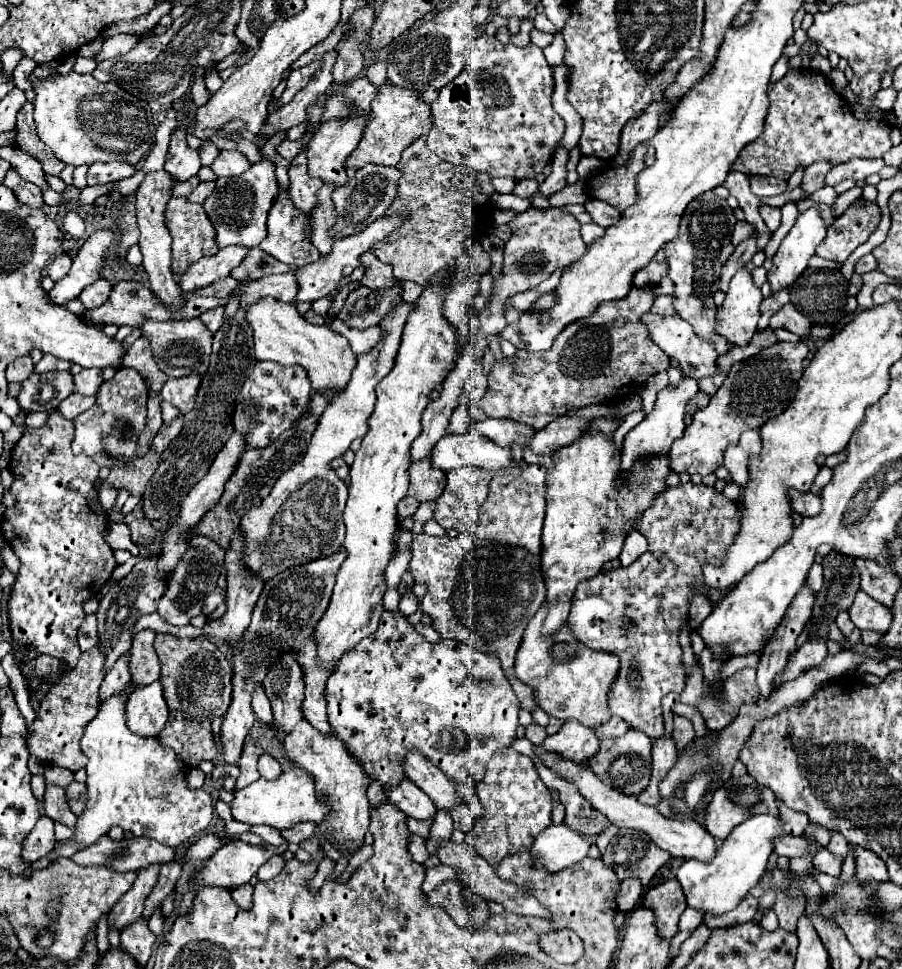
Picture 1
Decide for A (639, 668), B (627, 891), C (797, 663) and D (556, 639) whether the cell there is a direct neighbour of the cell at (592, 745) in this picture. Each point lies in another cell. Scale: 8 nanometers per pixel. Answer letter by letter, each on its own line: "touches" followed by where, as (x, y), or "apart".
A: apart
B: apart
C: apart
D: touches (580, 722)

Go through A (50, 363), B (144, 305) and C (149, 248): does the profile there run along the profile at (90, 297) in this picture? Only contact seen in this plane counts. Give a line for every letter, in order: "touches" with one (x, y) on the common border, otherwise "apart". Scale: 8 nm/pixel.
A: apart
B: touches (103, 302)
C: apart

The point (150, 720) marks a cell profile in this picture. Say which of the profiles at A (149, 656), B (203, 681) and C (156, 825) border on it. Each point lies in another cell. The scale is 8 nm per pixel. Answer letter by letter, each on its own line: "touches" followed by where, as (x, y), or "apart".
A: touches (148, 684)
B: touches (166, 706)
C: touches (127, 719)

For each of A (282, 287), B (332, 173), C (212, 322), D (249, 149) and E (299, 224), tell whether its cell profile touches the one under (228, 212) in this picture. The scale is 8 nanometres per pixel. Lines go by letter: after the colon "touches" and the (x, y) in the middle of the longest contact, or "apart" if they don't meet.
A: apart
B: apart
C: apart
D: touches (258, 159)
E: touches (267, 216)

